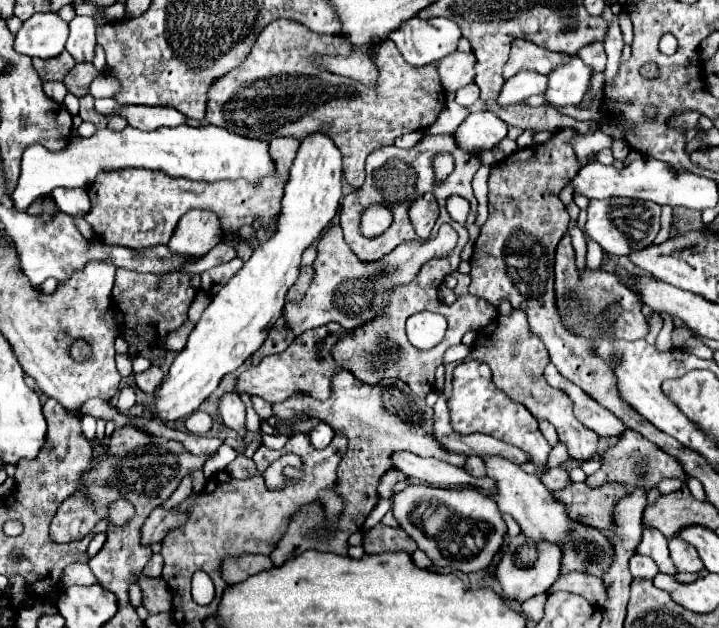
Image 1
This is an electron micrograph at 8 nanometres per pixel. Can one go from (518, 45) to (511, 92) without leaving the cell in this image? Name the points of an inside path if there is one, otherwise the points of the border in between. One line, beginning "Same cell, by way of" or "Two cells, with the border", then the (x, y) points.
Two cells, with the border (505, 79), (513, 77), (523, 68), (531, 69), (536, 71), (536, 73), (547, 76)

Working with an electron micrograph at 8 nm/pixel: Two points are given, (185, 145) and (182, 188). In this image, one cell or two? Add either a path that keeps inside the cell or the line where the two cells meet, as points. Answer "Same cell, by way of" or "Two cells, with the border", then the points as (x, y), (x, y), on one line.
Two cells, with the border (129, 169), (144, 168), (145, 170), (163, 171), (170, 177), (191, 179), (192, 181), (216, 182), (221, 180), (235, 181), (238, 179)

